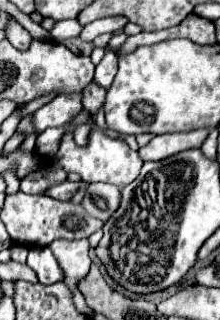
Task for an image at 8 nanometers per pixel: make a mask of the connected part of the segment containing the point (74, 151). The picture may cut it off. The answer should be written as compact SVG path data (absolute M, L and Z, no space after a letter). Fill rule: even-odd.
M82 112L68 126L64 126L64 138L62 138L60 150L56 154L56 164L62 166L66 172L78 172L84 182L110 182L110 184L116 184L120 188L130 184L138 176L138 170L144 164L142 158L134 150L130 150L124 140L108 138L96 124L92 124L92 136L90 136L88 146L84 146L84 148L76 146L72 140L72 130L78 124L86 124L86 122L92 122L92 118L86 112Z

